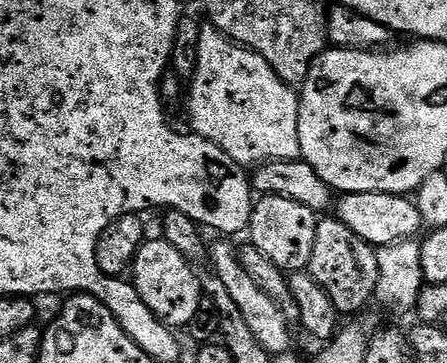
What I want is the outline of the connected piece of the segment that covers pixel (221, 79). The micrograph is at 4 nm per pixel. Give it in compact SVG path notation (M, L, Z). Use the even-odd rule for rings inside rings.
M212 25L202 26L199 37L199 57L193 78L187 87L187 111L192 134L202 135L219 145L232 157L234 164L246 169L274 159L300 159L298 92L284 83L275 69L254 51L228 39L222 31Z

